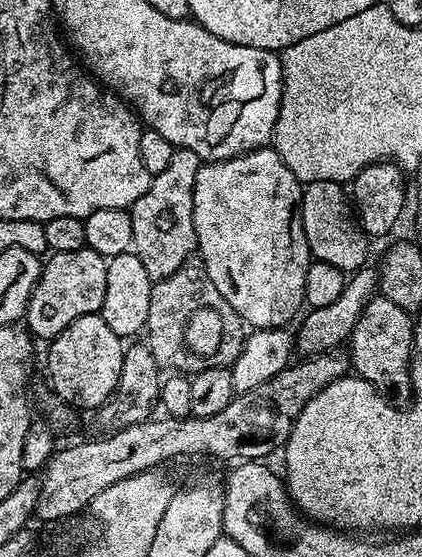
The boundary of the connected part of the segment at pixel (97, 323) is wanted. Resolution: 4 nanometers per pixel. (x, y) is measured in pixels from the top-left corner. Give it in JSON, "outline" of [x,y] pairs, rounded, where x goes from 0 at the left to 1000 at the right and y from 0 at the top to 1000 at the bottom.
{"outline":[[[239,562],[171,575],[171,582],[135,600],[116,621],[109,664],[118,670],[118,693],[154,727],[223,740],[268,713],[284,682],[294,614],[256,589],[256,582],[246,582]]]}

